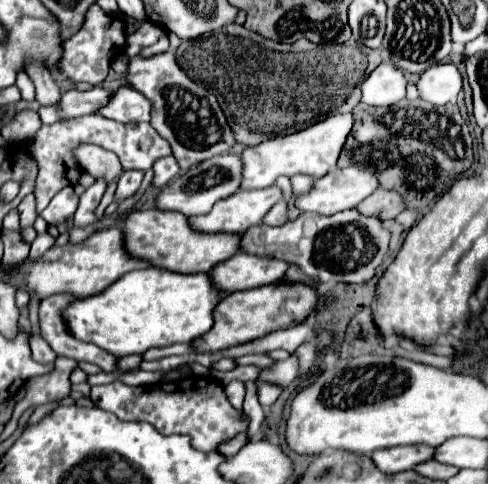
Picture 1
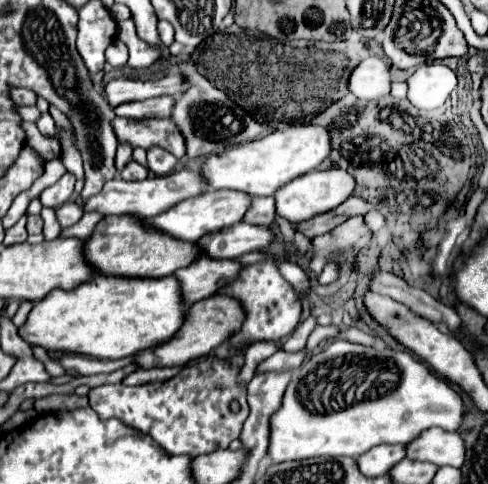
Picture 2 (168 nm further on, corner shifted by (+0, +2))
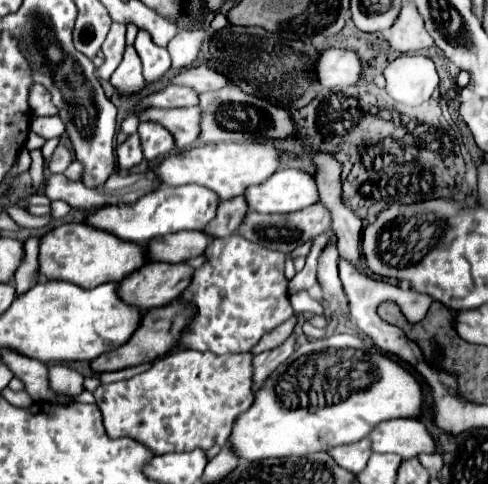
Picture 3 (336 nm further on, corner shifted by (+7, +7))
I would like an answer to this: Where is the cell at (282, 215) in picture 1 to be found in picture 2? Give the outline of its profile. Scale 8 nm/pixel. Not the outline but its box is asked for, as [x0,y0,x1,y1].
[245,198,275,226]

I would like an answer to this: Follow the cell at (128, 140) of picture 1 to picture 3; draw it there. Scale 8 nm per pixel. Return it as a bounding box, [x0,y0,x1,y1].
[140,109,200,149]

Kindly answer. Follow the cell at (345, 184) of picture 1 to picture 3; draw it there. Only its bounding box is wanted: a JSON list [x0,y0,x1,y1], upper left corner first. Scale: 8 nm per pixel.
[244,169,318,213]

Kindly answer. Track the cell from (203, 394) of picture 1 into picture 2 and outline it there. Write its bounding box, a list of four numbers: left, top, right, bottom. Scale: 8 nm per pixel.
[89,358,249,454]

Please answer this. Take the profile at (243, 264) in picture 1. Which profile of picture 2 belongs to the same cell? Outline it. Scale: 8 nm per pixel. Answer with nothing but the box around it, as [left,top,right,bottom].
[175,258,243,306]

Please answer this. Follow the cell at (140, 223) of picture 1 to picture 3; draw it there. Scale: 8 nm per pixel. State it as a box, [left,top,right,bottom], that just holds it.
[38,223,146,289]

